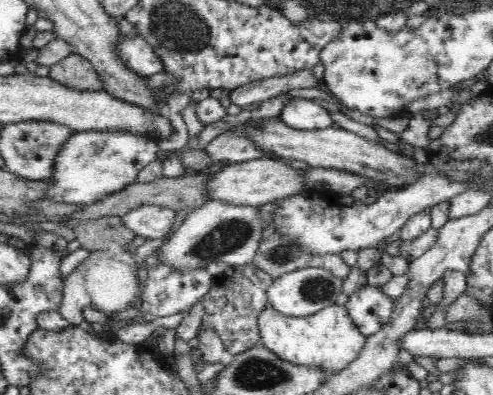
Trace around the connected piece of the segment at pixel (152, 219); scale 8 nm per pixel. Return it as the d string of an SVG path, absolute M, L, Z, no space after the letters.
M141 205L123 215L123 222L135 235L145 239L161 239L175 225L176 211L158 205Z

